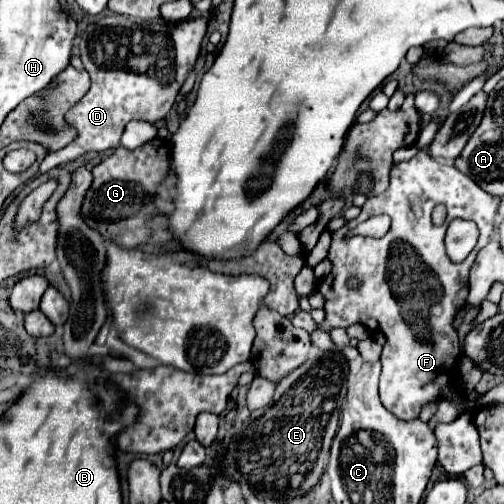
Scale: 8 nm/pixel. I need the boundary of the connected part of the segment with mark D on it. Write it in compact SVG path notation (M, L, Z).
M105 16L103 20L89 24L85 28L85 32L81 34L79 56L83 60L85 70L91 76L91 88L65 114L65 122L67 122L67 126L77 130L77 138L71 144L67 144L65 148L47 156L41 162L39 172L45 174L55 166L63 166L63 164L83 156L85 152L93 152L93 150L103 152L103 150L117 148L119 138L123 134L123 128L131 120L143 120L149 124L157 124L159 120L163 120L169 114L181 84L185 82L187 74L193 70L193 66L197 62L199 48L201 48L201 42L205 38L205 30L207 30L205 18L191 18L191 20L183 20L179 24L165 24L161 20L135 24L135 22L131 22L131 18L125 18L125 16Z

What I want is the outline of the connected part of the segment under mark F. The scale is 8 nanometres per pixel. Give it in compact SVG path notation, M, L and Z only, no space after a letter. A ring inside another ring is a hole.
M423 150L407 162L393 164L389 188L383 194L367 198L359 218L333 232L327 256L333 270L319 284L319 290L325 296L325 322L313 322L303 310L299 310L291 322L307 332L313 328L347 328L357 322L367 326L371 338L383 346L383 372L379 382L381 402L401 420L419 418L427 404L439 404L441 400L471 410L475 402L467 400L467 396L455 388L459 386L457 372L453 380L453 366L457 366L457 356L461 354L453 320L457 310L467 304L467 274L475 256L491 242L493 232L497 230L495 214L499 204L499 196L487 194L463 172L449 164L439 164ZM437 204L447 208L447 218L441 228L431 224L431 210ZM373 214L391 216L391 228L383 238L347 236L349 230ZM453 218L479 222L479 242L463 262L453 262L445 252L445 232ZM347 278L357 278L359 286L349 288Z

